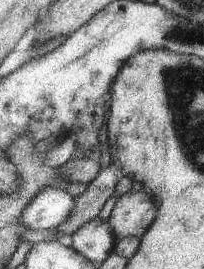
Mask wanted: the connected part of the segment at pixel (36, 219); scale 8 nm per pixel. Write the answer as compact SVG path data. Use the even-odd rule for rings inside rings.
M47 186L29 202L21 223L28 229L53 229L61 225L70 214L75 197L63 188Z

